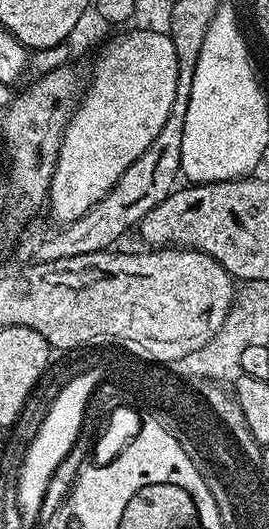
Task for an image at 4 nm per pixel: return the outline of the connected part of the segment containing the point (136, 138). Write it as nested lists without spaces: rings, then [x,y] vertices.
[[[138,28],[132,31],[132,34],[123,34],[120,38],[112,37],[102,47],[103,55],[96,60],[95,67],[90,67],[89,81],[83,97],[77,103],[72,118],[67,120],[46,200],[46,205],[51,206],[51,214],[59,224],[85,216],[85,212],[89,212],[89,208],[93,208],[97,200],[104,198],[115,187],[117,180],[121,180],[129,164],[133,164],[137,156],[141,156],[141,152],[149,148],[149,144],[153,144],[153,139],[157,132],[161,132],[161,127],[169,116],[169,108],[173,105],[173,96],[176,94],[178,74],[177,52],[173,40],[168,33]]]

